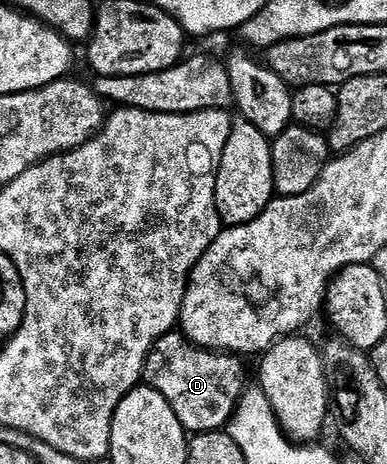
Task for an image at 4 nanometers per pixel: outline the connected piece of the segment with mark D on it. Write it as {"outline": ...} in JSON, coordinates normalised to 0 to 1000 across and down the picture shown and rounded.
{"outline":[[[470,713],[419,724],[390,750],[375,795],[377,834],[401,836],[468,909],[486,935],[563,931],[584,925],[607,894],[618,866],[641,834],[630,778],[605,763],[545,759],[494,739]]]}

